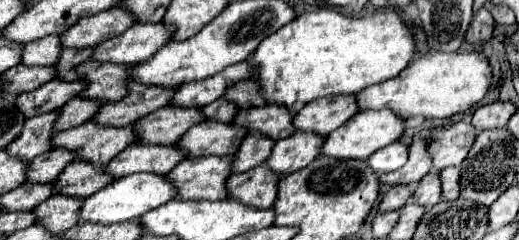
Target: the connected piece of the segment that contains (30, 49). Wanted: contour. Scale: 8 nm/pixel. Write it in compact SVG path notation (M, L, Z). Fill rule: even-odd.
M58 34L34 40L22 48L22 64L26 66L52 66L60 56Z

